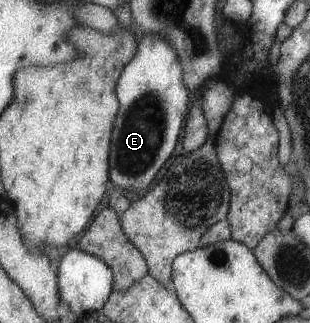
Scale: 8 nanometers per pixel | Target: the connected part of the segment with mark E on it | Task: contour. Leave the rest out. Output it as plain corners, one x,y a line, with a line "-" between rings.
144,33
137,50
121,72
116,90
120,104
110,147
112,185
130,190
148,189
150,180
178,142
180,126
188,108
186,84
175,48
156,33

